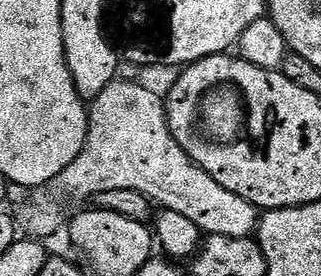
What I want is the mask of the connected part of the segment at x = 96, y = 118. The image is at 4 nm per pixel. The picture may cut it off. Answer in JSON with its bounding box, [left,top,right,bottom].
[18,79,261,239]

